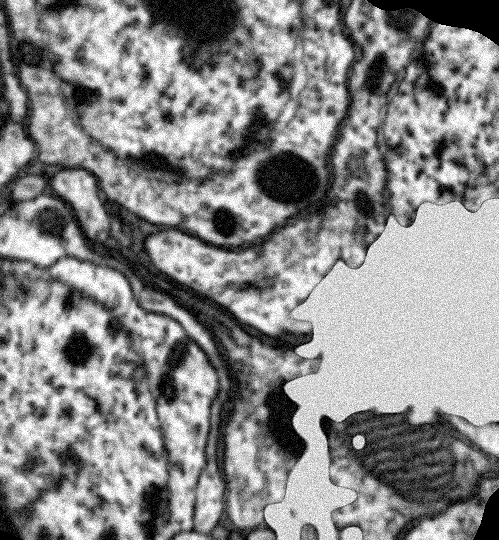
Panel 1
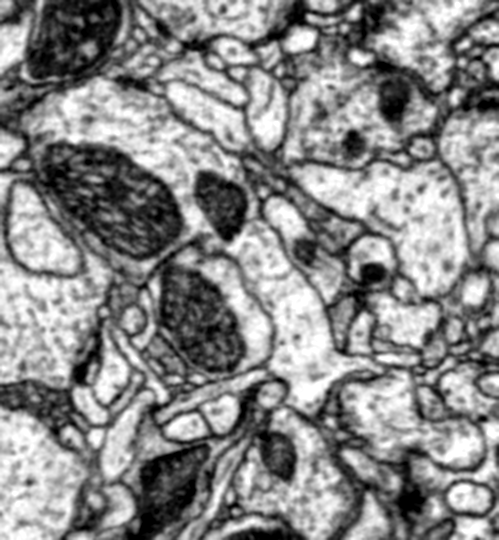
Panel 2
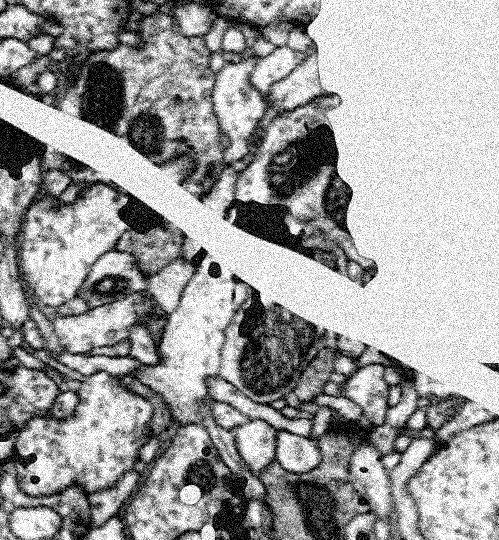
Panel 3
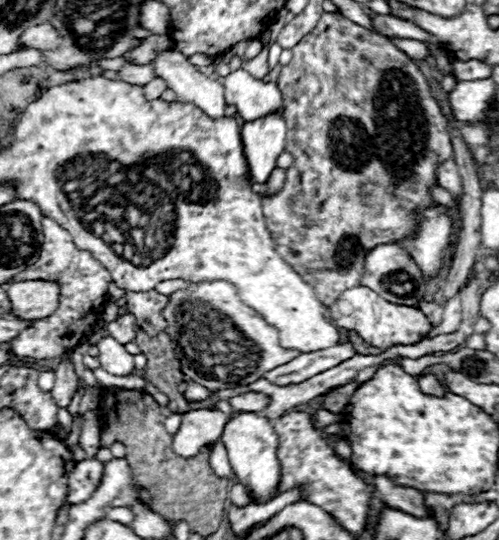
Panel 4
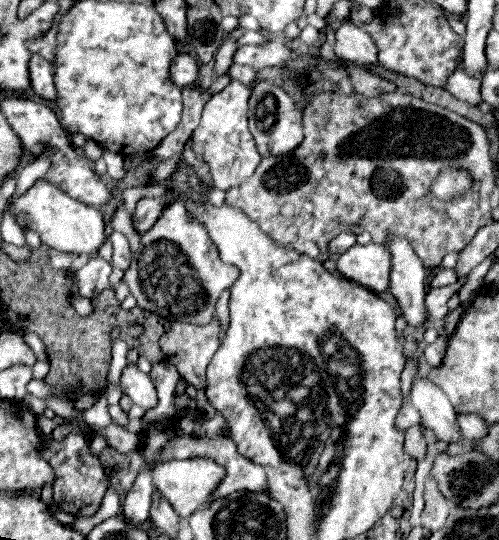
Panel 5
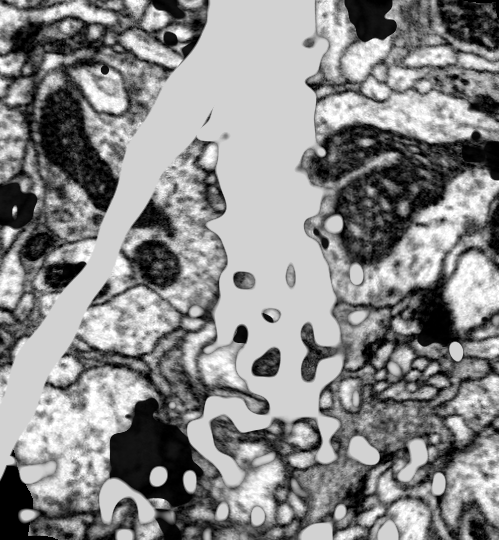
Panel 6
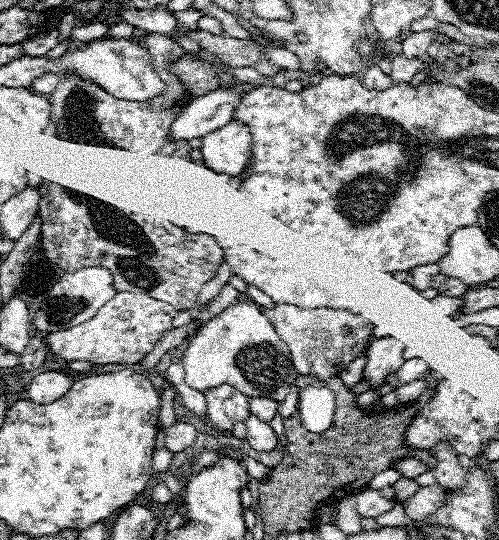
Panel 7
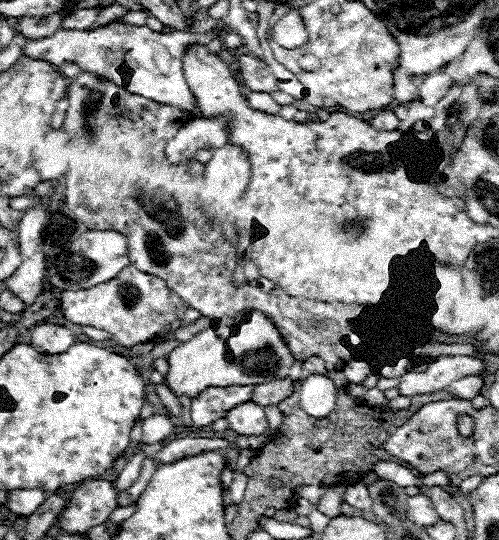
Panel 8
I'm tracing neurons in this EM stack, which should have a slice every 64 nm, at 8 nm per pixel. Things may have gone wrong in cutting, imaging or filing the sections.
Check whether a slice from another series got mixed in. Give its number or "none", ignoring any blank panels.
1

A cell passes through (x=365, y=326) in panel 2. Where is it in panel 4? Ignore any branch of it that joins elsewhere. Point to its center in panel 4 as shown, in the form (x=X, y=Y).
(x=308, y=365)

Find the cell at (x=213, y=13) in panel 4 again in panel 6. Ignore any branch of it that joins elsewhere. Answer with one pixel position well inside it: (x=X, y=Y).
(x=320, y=17)

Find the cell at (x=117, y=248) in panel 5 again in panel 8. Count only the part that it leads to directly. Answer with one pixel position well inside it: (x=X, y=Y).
(x=265, y=395)

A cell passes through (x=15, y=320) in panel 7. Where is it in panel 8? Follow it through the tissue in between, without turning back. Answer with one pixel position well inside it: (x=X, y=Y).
(x=28, y=284)

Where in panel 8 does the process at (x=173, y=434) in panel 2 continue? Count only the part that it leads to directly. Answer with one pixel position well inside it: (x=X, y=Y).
(x=247, y=420)

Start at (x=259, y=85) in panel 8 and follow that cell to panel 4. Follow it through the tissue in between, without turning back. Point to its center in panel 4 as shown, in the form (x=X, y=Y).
(x=289, y=36)

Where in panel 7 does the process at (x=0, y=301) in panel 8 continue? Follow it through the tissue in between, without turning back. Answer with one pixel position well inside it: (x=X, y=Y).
(x=3, y=359)

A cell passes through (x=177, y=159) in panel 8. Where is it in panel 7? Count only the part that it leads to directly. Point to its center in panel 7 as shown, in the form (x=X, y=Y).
(x=210, y=112)

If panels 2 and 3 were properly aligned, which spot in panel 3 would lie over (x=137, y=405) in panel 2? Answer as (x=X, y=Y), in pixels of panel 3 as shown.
(x=349, y=428)

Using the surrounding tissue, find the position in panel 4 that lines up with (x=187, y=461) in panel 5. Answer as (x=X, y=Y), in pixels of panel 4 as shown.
(x=62, y=297)

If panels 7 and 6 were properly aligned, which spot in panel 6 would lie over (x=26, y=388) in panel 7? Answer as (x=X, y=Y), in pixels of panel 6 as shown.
(x=5, y=349)

